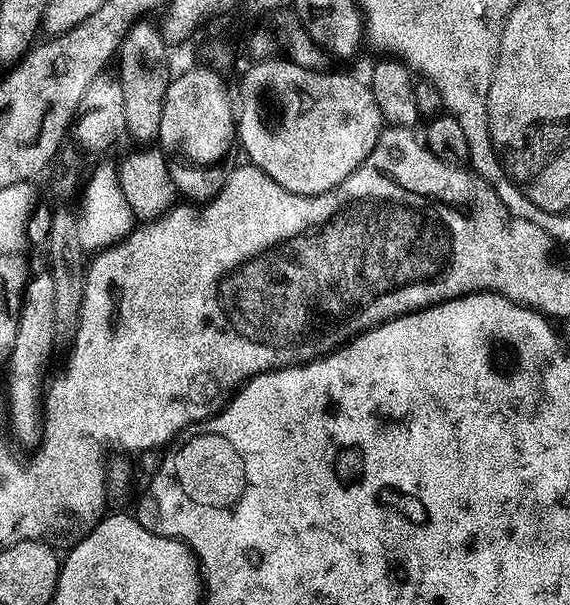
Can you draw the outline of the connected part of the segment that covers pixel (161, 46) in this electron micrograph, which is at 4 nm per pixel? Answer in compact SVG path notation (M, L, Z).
M138 20L127 29L127 35L119 43L117 51L117 77L123 85L125 92L125 124L127 125L127 134L137 138L154 139L161 128L161 108L165 108L165 92L169 88L173 77L171 70L171 58L167 55L169 50L168 42L163 38L163 31L158 25L155 26L149 20Z

